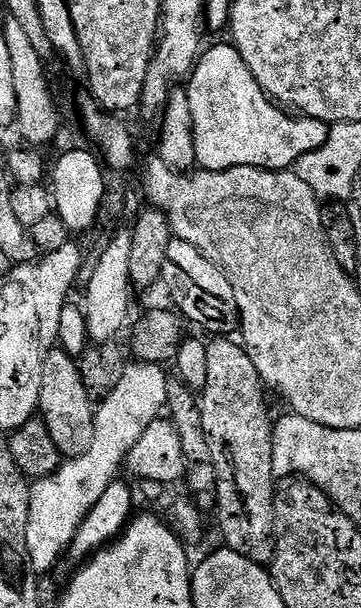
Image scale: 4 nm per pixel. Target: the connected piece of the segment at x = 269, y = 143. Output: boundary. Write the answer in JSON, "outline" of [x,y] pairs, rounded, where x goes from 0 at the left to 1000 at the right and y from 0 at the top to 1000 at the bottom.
{"outline":[[[643,71],[576,76],[560,86],[518,128],[518,151],[529,196],[540,196],[540,255],[560,280],[681,271],[801,281],[831,258],[906,235],[914,207],[870,192],[814,189],[759,169]]]}

